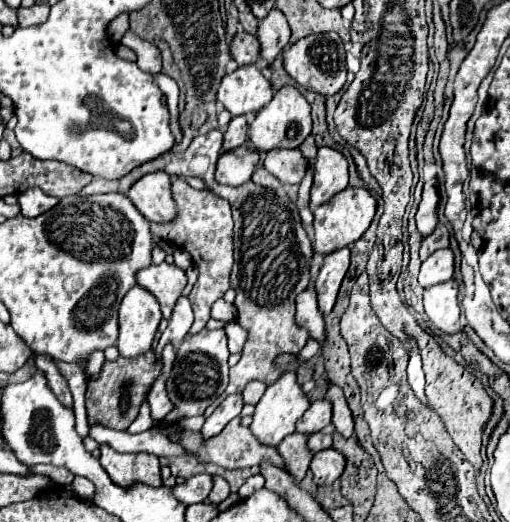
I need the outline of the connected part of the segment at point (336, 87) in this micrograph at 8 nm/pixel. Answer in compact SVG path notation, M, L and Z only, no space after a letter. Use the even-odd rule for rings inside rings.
M321 33L321 35L309 35L299 39L289 47L289 51L283 53L285 57L285 71L303 87L323 95L331 97L339 93L347 81L347 67L345 67L345 47L337 33Z

